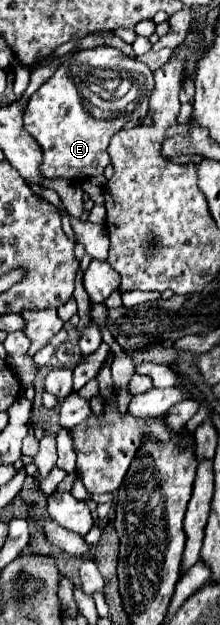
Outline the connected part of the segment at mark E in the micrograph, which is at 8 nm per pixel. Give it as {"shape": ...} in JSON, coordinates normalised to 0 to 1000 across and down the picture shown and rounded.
{"shape":[[[441,74],[423,80],[368,80],[341,96],[295,96],[259,115],[150,150],[114,176],[114,208],[205,237],[205,256],[186,275],[223,285],[405,285],[468,278],[468,269],[505,259],[486,234],[577,195],[668,186],[659,166],[695,147],[695,115],[668,102],[559,90],[532,77]]]}

